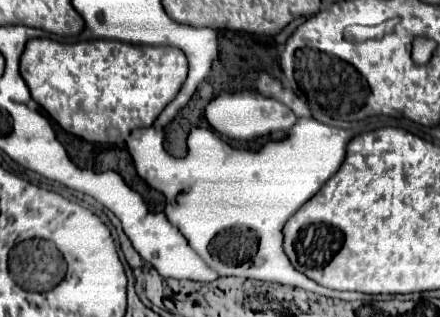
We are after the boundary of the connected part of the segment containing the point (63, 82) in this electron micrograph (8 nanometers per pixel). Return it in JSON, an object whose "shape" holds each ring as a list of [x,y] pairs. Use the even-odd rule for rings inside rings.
{"shape":[[[29,39],[21,55],[21,75],[31,89],[31,97],[69,133],[85,141],[121,143],[137,127],[151,127],[167,103],[179,93],[187,79],[187,57],[177,47],[131,45],[121,41],[79,41],[59,43],[53,39]]]}

